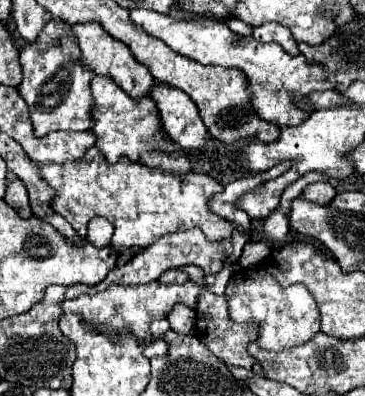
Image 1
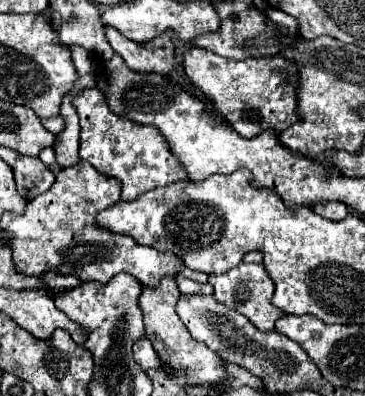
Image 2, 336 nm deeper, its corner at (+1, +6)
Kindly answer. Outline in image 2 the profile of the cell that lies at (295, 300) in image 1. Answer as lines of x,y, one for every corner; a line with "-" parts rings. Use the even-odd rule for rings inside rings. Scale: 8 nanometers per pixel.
241,263
237,267
229,269
223,275
209,277
209,283
213,285
215,299
219,303
227,305
229,309
235,309
235,311
243,313
259,331
271,331
273,325
275,325
275,321
285,315
279,307
275,307
271,303
271,297
273,297
273,281
265,273
265,267
261,263
259,265
255,265
255,263

